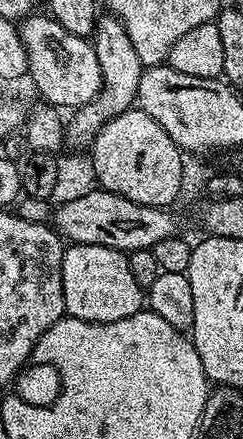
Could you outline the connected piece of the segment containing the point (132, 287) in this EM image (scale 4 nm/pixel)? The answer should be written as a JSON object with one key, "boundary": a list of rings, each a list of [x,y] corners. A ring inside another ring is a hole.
{"boundary":[[[70,244],[61,254],[61,283],[65,312],[84,321],[118,321],[143,309],[143,287],[131,275],[129,258],[118,249]]]}

